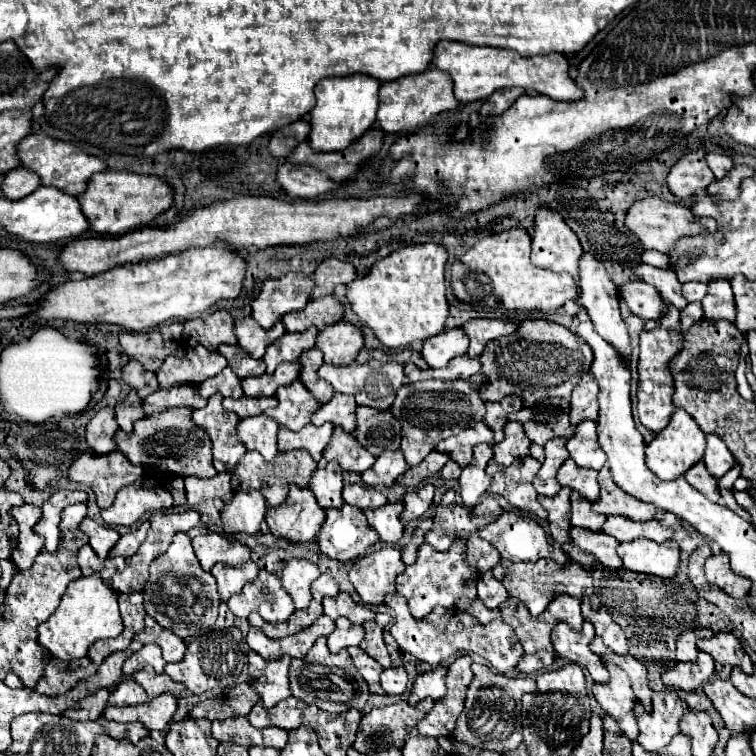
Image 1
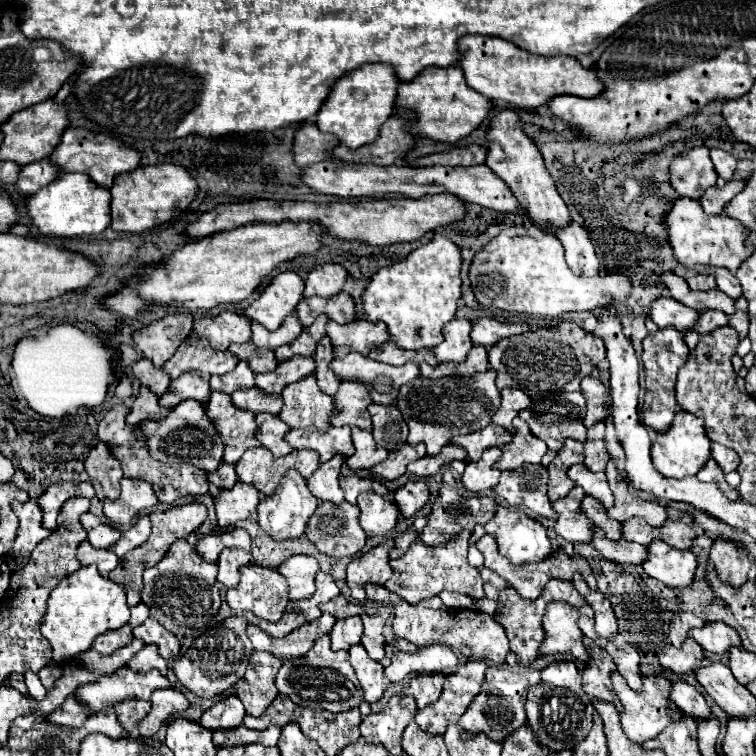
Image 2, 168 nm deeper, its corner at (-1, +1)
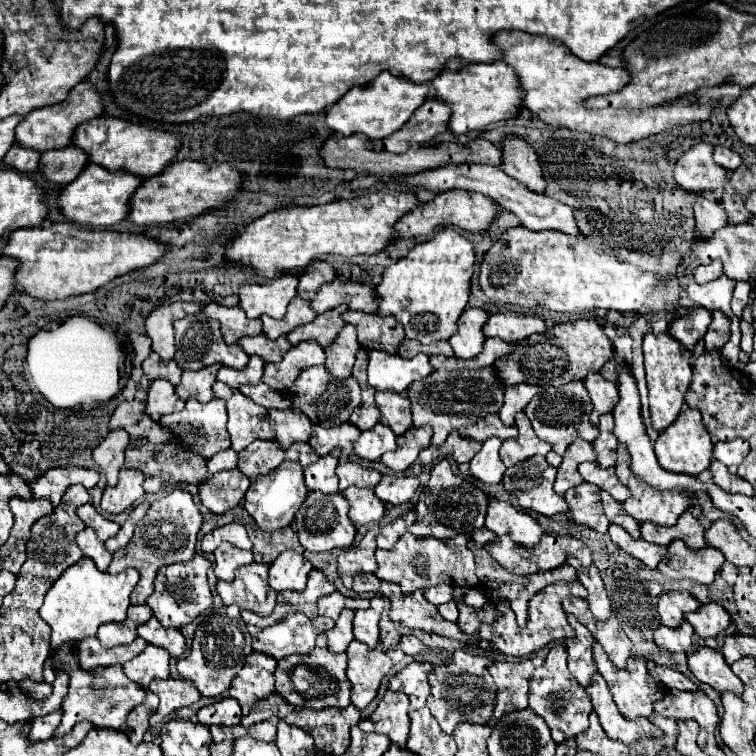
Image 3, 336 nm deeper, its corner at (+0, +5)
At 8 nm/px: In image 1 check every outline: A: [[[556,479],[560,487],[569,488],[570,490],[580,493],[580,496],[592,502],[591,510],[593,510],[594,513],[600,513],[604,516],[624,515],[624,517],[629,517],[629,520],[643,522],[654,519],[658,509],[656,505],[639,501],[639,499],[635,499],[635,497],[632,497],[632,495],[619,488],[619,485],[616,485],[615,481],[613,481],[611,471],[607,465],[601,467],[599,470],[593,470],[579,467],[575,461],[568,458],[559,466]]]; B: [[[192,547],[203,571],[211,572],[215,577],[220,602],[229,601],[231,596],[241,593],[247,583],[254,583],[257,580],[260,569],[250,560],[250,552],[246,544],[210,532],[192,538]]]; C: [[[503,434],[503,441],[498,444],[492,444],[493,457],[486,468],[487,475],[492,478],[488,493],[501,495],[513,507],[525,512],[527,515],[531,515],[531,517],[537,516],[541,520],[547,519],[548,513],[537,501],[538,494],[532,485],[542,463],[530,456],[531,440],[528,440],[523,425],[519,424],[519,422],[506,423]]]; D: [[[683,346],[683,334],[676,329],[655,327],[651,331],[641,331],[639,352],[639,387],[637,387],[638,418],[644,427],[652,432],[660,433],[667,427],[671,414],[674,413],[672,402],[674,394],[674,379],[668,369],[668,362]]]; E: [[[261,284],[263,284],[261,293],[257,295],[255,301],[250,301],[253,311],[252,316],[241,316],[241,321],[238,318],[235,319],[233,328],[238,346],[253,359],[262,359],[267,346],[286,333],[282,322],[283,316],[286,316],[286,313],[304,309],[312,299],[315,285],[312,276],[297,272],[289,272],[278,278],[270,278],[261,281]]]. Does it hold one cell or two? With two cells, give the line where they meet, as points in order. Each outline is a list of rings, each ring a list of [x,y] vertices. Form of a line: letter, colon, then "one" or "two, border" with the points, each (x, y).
A: two, border (598, 470), (599, 492), (594, 502)
B: two, border (249, 560), (247, 559), (235, 567), (219, 562), (210, 571)
C: two, border (529, 455), (519, 456), (492, 478)
D: one
E: two, border (251, 316), (264, 328), (268, 328), (278, 320), (281, 321)

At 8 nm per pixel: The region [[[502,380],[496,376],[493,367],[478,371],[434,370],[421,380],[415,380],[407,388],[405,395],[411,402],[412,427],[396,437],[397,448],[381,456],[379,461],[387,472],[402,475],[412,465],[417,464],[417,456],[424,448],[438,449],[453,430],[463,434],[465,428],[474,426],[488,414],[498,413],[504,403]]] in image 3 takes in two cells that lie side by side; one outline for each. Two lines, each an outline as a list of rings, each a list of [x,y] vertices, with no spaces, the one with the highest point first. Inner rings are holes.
[[[493,367],[480,368],[478,371],[431,371],[425,378],[410,384],[405,392],[411,402],[412,427],[431,426],[431,446],[438,449],[453,430],[463,434],[465,428],[474,426],[481,418],[498,413],[504,403],[504,390],[505,385],[496,376]]]
[[[431,426],[409,427],[407,432],[396,437],[397,448],[381,456],[380,465],[393,475],[402,475],[409,467],[417,464],[419,452],[431,446],[432,435]]]

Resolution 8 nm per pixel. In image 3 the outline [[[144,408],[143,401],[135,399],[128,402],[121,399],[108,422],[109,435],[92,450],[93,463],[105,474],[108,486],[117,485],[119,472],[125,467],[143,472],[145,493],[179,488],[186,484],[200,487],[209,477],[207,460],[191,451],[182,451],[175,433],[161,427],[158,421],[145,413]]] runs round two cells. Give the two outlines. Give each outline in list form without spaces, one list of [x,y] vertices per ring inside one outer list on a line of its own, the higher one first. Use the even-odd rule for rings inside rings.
[[[121,399],[110,416],[108,427],[110,429],[123,429],[129,436],[127,448],[124,452],[124,467],[143,472],[145,476],[145,482],[143,483],[145,493],[156,493],[164,489],[179,488],[186,484],[200,487],[201,483],[207,481],[209,477],[206,467],[207,460],[199,457],[199,454],[191,453],[191,451],[182,451],[182,448],[178,446],[175,433],[161,427],[158,421],[153,420],[151,416],[145,413],[144,408],[145,403],[143,401],[135,399],[128,402]]]
[[[110,429],[109,435],[97,447],[93,448],[93,463],[102,470],[109,487],[118,483],[118,475],[124,467],[124,452],[129,436],[123,429]]]

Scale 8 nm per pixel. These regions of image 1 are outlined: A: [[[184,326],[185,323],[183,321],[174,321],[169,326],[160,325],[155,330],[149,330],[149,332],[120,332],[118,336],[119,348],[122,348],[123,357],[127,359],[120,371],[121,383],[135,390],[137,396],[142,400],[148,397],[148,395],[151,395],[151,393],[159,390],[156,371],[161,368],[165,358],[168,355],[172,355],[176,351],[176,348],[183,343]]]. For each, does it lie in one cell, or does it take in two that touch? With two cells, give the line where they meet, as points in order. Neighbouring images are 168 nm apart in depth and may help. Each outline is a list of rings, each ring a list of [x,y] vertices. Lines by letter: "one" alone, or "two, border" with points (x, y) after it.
A: two, border (127, 360), (137, 360), (145, 368), (155, 372)

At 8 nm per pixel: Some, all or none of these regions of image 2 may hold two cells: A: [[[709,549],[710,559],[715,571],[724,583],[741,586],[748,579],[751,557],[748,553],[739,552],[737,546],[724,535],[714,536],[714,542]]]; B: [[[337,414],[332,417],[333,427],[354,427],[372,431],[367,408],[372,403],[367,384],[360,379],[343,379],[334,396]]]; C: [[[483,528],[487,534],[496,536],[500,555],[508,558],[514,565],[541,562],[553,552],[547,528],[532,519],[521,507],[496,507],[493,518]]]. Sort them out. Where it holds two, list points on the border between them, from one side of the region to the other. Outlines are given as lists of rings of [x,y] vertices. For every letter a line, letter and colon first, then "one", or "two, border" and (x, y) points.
A: one
B: one
C: one

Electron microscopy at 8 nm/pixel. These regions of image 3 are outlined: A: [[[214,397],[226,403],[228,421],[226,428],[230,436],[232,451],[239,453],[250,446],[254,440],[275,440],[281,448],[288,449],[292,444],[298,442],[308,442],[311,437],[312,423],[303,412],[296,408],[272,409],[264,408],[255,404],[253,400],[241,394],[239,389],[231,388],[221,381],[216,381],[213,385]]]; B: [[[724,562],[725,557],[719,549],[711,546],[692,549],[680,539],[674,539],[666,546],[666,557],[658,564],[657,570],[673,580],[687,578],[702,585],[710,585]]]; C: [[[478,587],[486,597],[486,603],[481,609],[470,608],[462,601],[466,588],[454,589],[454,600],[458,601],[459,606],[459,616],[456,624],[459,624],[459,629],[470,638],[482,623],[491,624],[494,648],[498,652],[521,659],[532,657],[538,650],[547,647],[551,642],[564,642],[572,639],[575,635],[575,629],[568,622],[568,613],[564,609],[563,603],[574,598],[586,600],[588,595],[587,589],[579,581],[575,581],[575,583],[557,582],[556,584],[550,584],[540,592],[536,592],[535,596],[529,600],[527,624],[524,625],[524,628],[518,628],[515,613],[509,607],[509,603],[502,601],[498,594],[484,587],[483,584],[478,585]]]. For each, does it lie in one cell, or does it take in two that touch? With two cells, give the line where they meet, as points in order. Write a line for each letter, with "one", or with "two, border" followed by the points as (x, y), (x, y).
A: two, border (268, 410), (267, 419), (274, 438)
B: one
C: one

